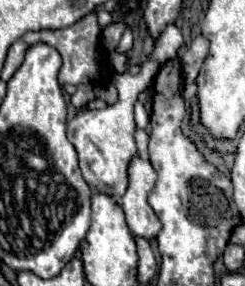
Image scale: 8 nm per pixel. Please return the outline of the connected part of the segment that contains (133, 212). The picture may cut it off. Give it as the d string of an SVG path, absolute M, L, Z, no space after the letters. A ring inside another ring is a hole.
M135 155L127 169L129 187L121 199L123 213L127 217L127 225L133 235L153 239L159 233L159 219L147 203L147 195L155 187L155 171L149 161Z

